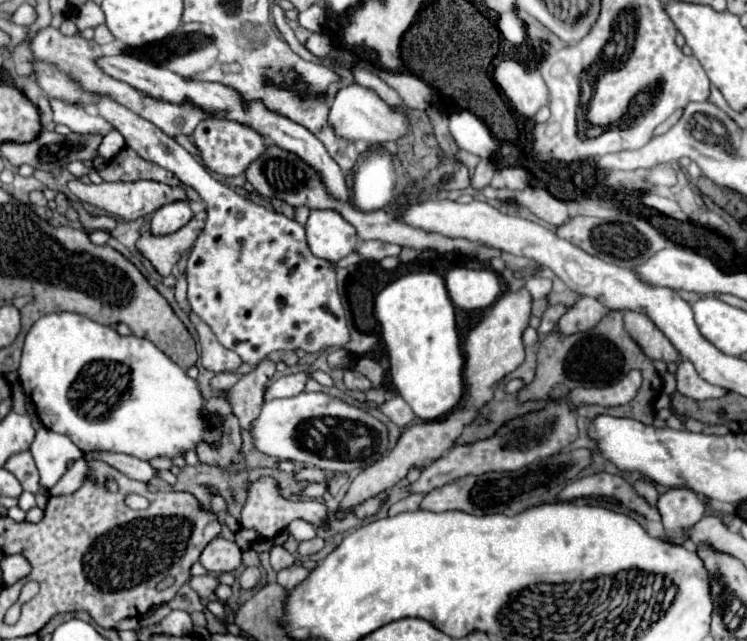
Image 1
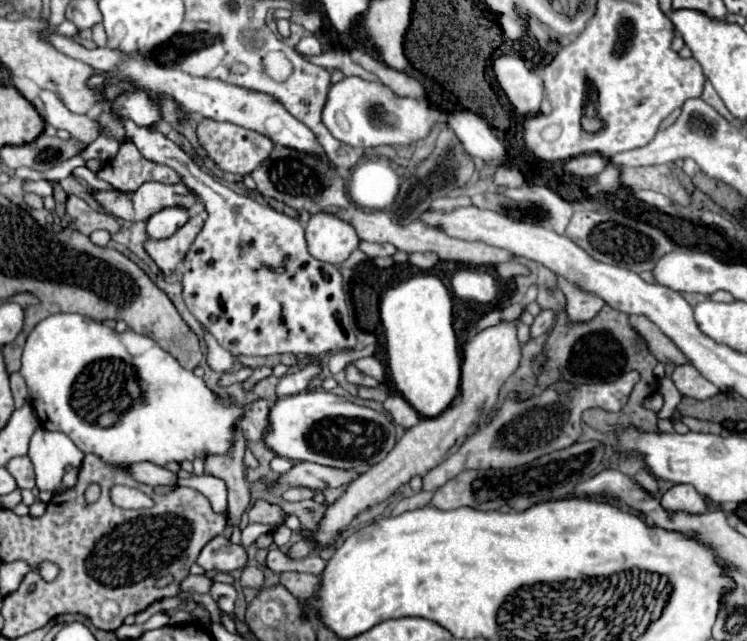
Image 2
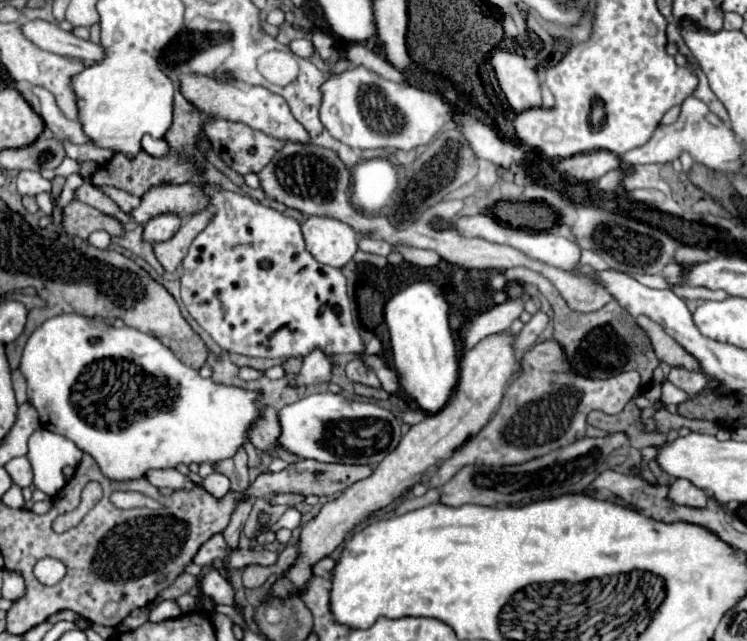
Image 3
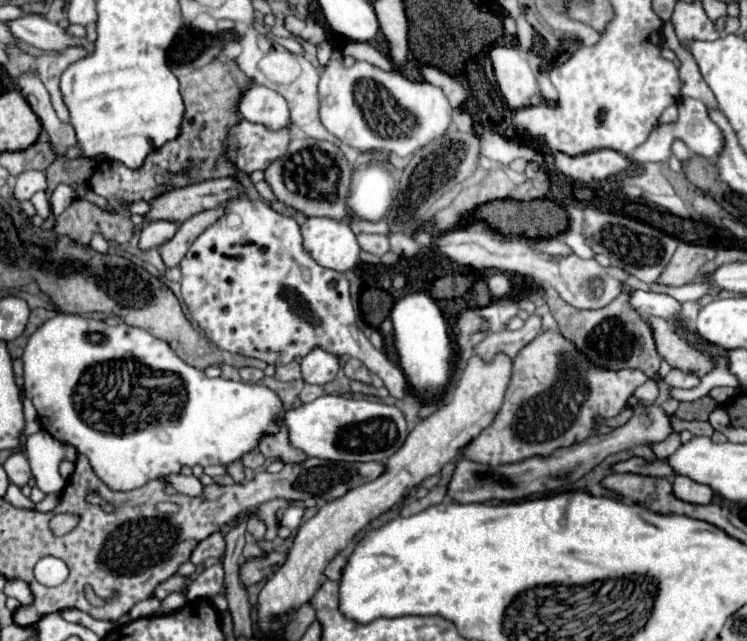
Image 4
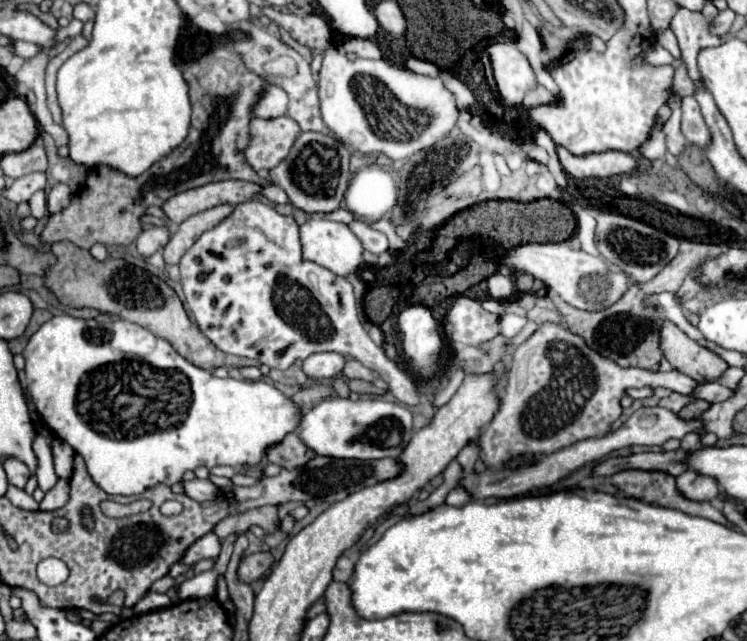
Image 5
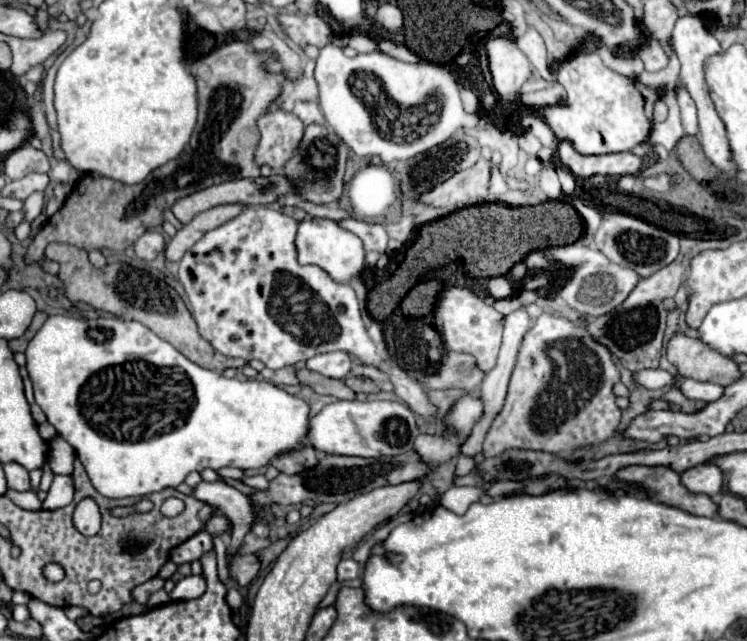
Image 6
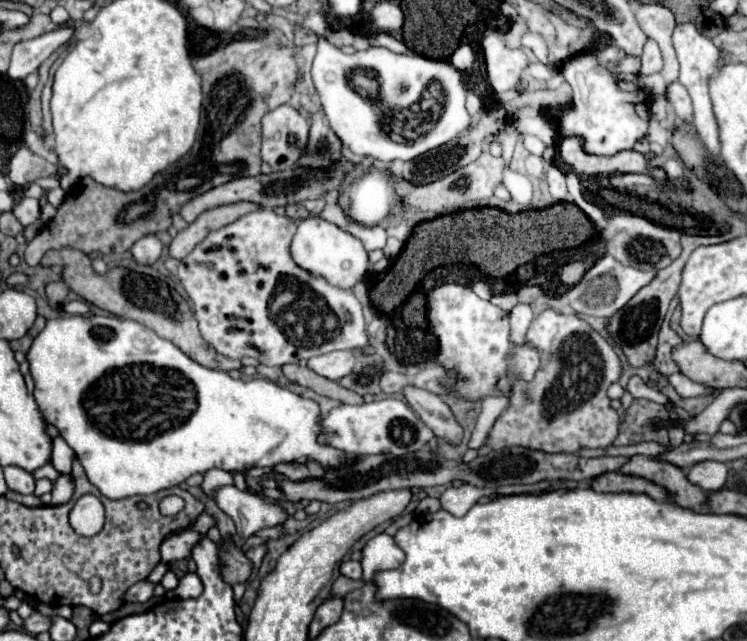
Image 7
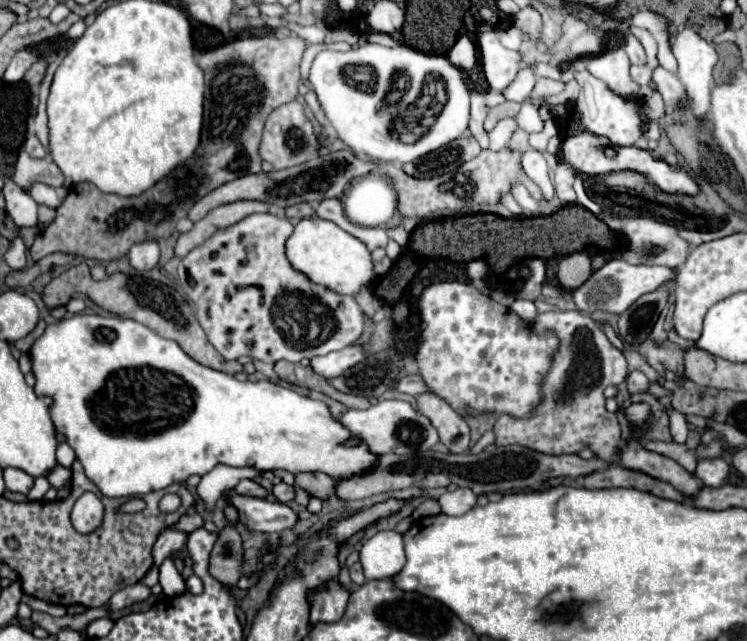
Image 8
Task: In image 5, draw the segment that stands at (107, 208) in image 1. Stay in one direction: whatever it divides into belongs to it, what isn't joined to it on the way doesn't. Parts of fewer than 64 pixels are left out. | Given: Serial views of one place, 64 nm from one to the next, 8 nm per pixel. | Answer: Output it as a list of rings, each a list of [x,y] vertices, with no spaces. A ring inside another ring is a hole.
[[[222,180],[222,182],[212,182],[200,188],[192,188],[180,194],[174,194],[162,204],[162,210],[170,224],[182,224],[186,218],[210,210],[220,204],[240,204],[250,200],[254,194],[258,194],[260,188],[252,182],[244,180]]]

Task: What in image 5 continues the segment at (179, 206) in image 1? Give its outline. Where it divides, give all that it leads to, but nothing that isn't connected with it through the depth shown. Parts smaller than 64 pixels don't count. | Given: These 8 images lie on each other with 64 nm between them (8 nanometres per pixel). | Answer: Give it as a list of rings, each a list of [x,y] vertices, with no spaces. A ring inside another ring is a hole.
[[[152,226],[138,236],[138,240],[136,240],[138,254],[140,256],[152,256],[154,252],[162,250],[168,240],[170,240],[170,228],[168,226]]]

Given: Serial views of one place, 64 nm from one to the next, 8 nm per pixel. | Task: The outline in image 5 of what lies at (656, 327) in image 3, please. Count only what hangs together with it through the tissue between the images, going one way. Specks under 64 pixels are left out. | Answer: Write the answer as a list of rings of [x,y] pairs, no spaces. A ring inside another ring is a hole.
[[[670,320],[662,322],[660,328],[660,350],[674,370],[694,378],[696,382],[706,382],[722,374],[728,364],[710,352],[708,348],[690,340],[678,326]]]

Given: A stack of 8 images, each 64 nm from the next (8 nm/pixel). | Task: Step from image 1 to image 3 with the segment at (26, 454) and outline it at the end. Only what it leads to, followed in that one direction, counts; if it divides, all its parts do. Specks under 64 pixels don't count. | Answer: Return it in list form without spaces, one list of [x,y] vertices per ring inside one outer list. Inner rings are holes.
[[[24,456],[12,458],[4,468],[10,474],[10,478],[14,480],[14,484],[18,484],[20,488],[32,486],[32,466],[30,466],[28,458],[24,458]]]

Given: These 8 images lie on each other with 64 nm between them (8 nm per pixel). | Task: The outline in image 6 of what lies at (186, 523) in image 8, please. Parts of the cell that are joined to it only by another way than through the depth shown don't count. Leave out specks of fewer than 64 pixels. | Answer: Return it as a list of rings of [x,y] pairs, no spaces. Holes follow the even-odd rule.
[[[222,514],[212,516],[212,518],[208,520],[208,524],[206,524],[206,530],[208,530],[210,534],[216,534],[216,536],[224,536],[230,528],[232,528],[232,522],[230,522],[226,516],[222,516]]]

